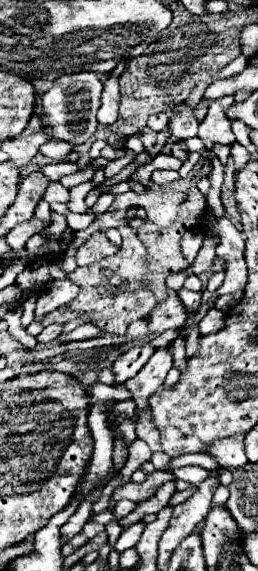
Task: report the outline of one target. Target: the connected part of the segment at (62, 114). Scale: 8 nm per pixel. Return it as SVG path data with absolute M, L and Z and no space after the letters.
M71 73L59 77L53 87L41 97L41 107L43 107L43 125L51 127L51 135L55 139L69 141L73 145L81 145L93 137L95 127L87 127L89 121L93 121L99 105L101 105L101 91L103 83L97 77L97 73Z

